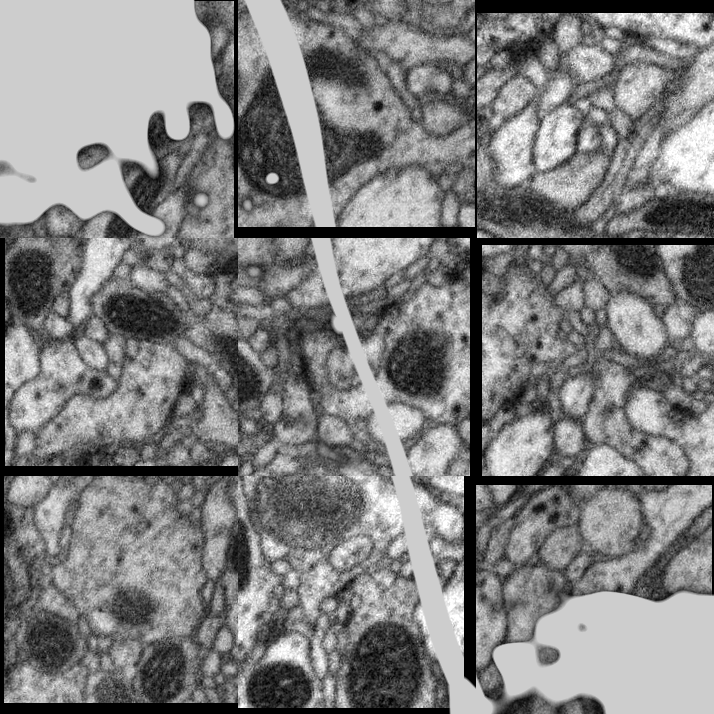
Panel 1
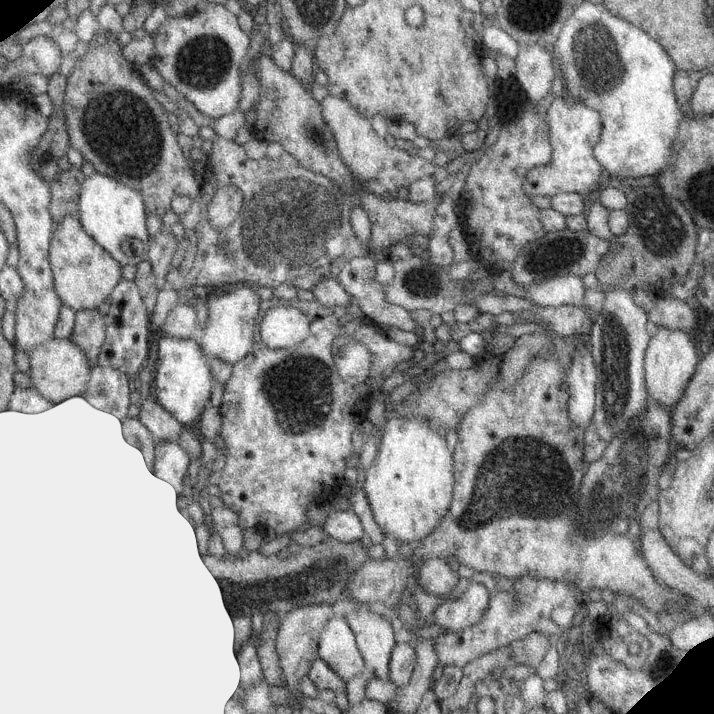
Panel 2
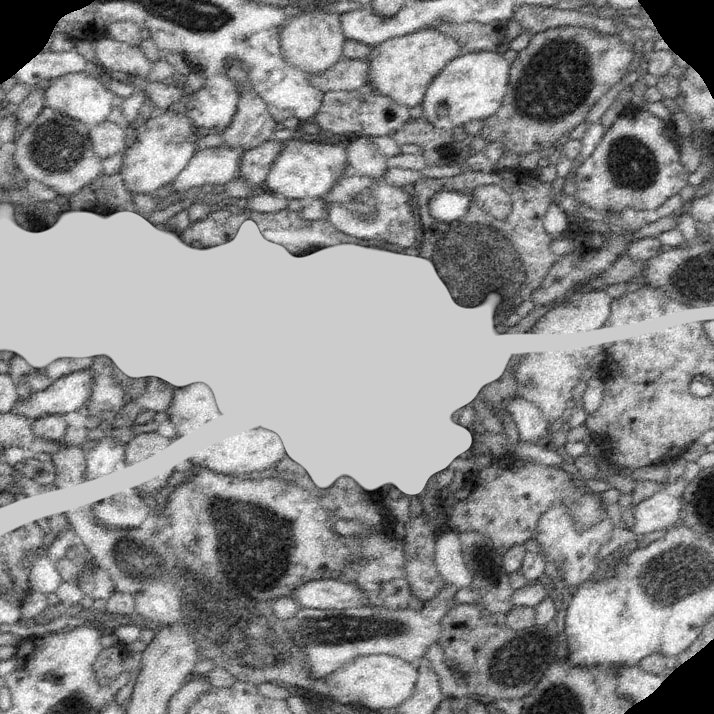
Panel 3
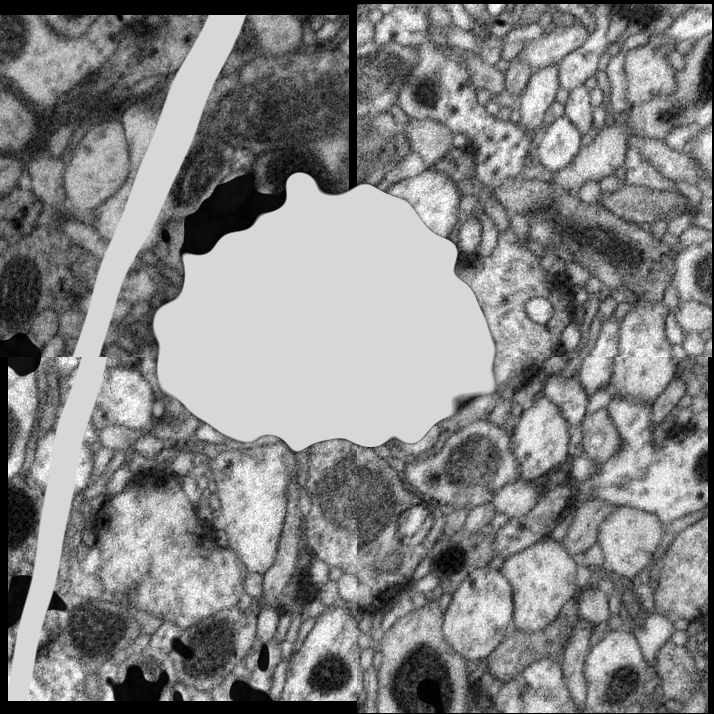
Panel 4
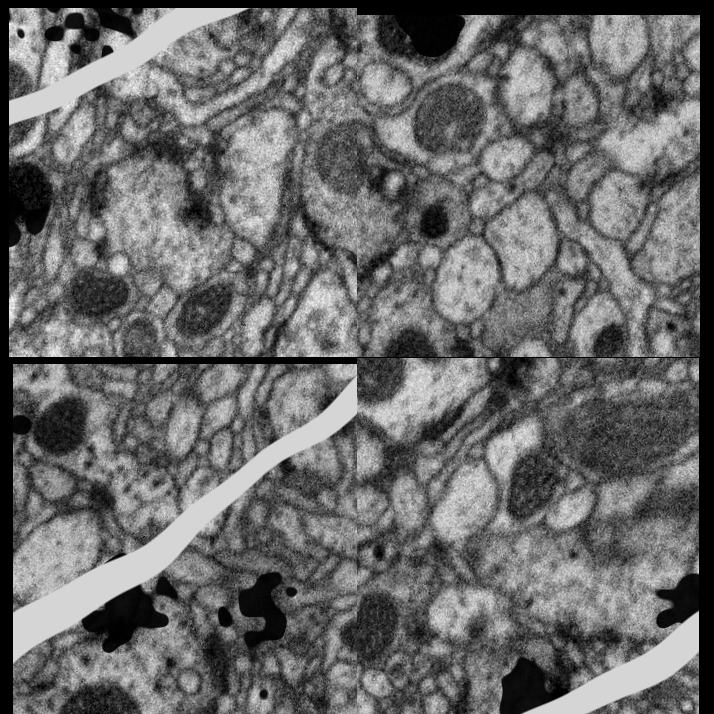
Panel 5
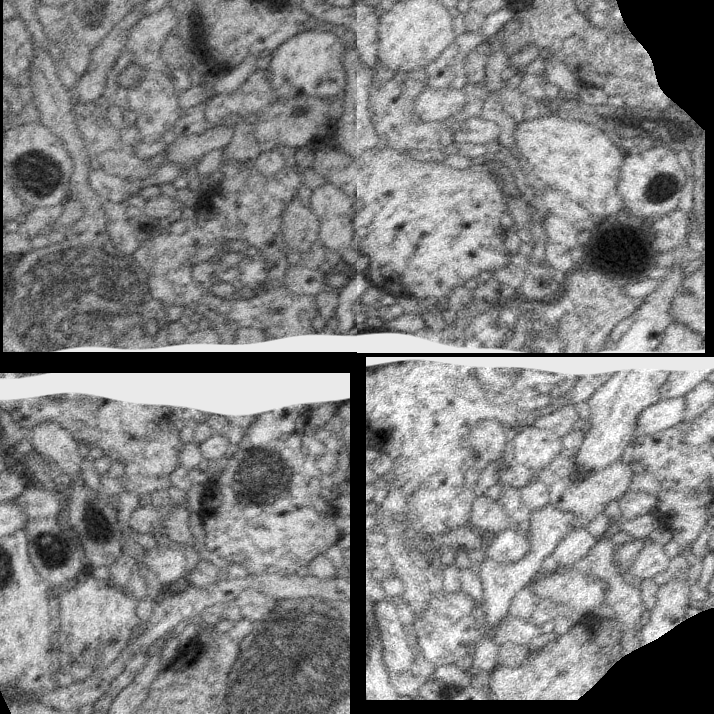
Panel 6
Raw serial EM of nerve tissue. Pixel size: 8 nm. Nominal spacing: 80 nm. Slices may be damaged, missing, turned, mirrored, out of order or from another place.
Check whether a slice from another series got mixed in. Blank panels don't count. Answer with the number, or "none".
6

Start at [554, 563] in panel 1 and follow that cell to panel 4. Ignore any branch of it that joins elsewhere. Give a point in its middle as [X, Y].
[582, 533]

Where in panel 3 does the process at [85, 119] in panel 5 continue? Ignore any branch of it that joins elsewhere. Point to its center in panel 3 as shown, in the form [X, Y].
[661, 510]

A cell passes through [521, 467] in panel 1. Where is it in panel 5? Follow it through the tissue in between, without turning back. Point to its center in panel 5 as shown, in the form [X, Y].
[525, 83]

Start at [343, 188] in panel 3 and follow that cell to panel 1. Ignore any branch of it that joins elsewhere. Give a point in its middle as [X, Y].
[427, 461]

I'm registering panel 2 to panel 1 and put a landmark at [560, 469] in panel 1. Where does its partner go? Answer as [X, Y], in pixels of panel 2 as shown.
[143, 380]

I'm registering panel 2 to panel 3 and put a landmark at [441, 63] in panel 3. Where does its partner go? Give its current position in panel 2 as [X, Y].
[85, 243]

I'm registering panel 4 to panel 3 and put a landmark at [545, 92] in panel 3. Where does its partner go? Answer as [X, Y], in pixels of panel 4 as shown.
[420, 669]

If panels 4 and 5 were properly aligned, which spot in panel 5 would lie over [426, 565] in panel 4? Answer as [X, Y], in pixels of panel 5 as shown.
[408, 229]

